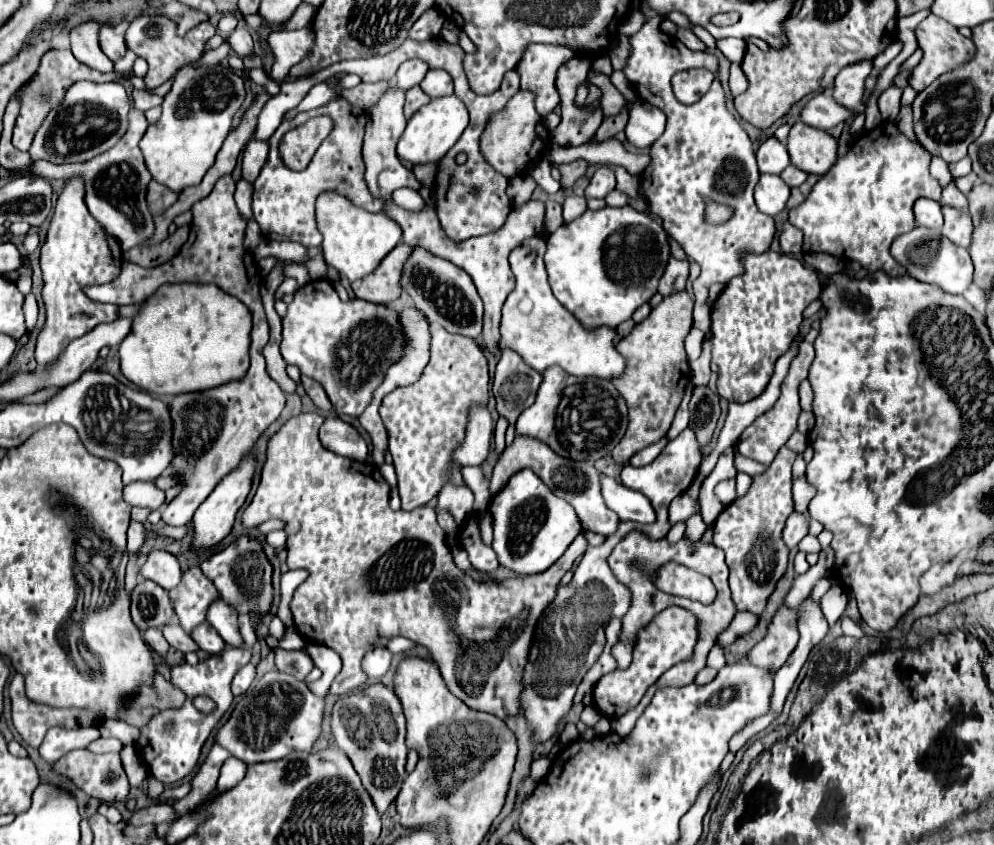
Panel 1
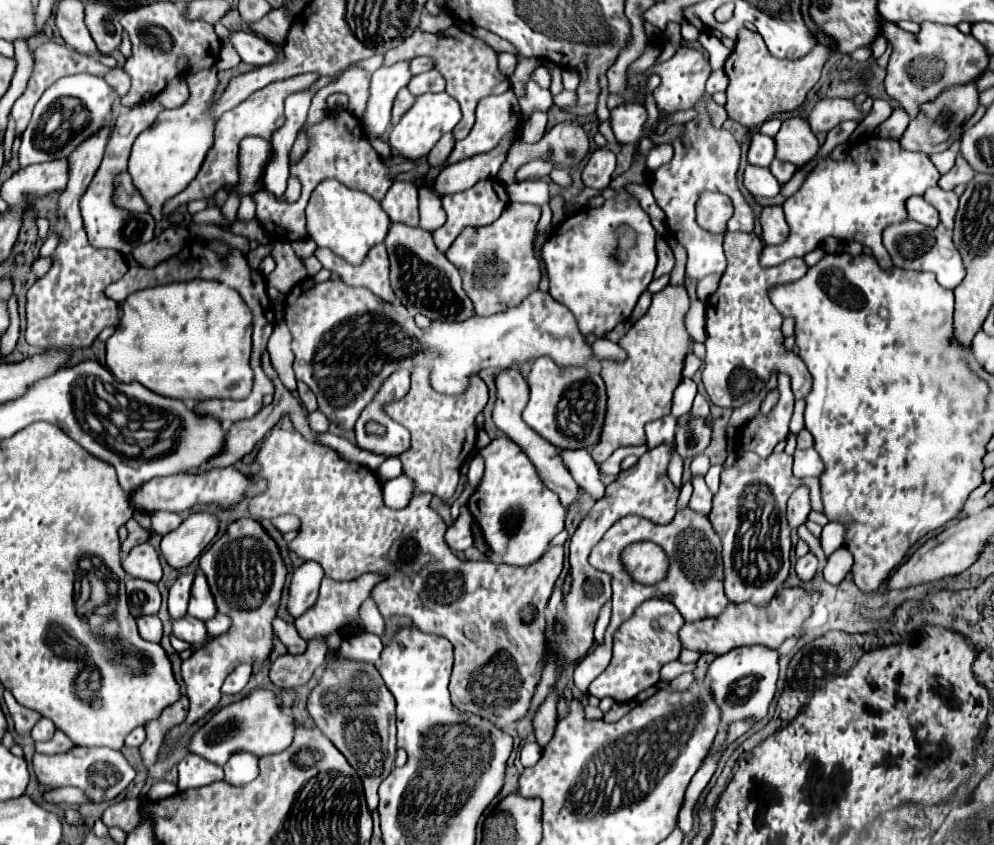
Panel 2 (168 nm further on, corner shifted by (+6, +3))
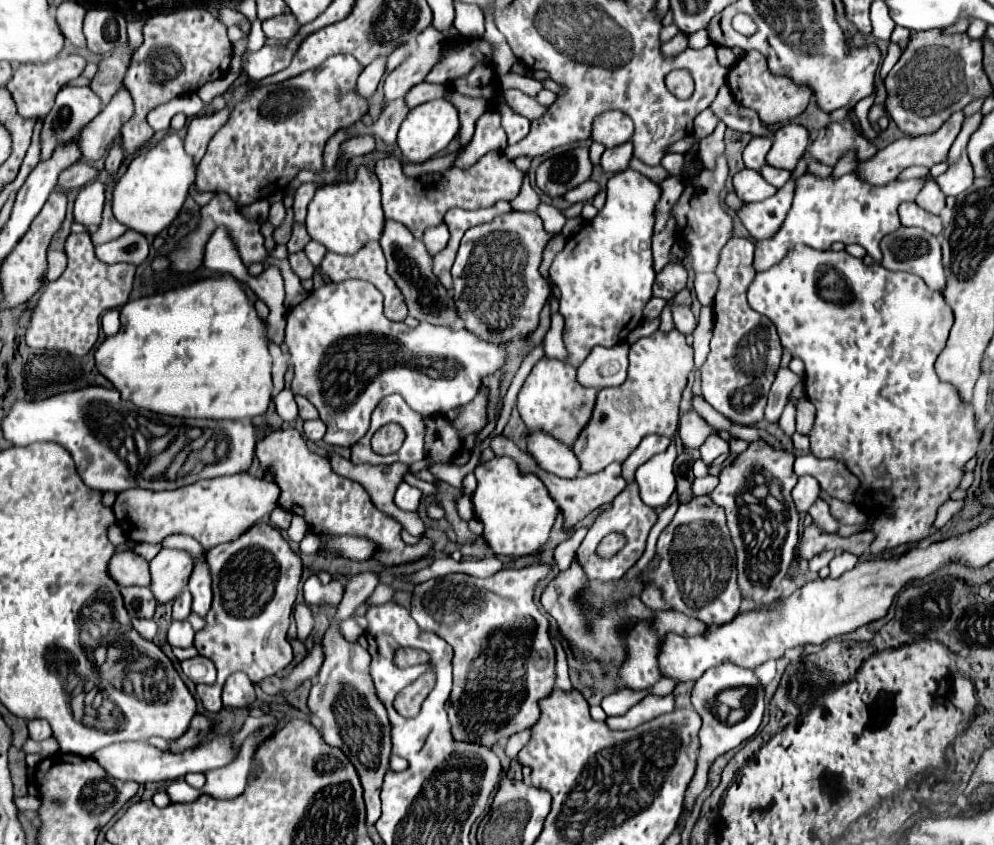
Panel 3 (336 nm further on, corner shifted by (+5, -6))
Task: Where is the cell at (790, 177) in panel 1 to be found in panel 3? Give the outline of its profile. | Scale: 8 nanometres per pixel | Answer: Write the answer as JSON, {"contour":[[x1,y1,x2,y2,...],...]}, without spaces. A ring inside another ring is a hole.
{"contour":[[765,164,763,170,759,170,759,174,761,174,769,184,773,184,775,188,781,188,781,186,791,178,791,172,787,172,787,170,779,170,779,168,773,168,773,166,769,166,769,164]]}

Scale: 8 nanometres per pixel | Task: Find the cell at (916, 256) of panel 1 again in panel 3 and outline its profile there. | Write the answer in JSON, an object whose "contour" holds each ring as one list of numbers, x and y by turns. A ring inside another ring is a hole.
{"contour":[[901,226,899,230,887,234,881,240,881,252,883,252,881,264,887,270,903,270,903,272,917,274,927,282,927,286,931,290,937,290,937,292,941,292,945,288,945,272,941,266,941,242,937,236,925,232,923,228]]}

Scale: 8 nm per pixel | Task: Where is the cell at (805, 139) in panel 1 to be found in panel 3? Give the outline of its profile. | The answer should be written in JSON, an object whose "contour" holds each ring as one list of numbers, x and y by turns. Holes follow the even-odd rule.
{"contour":[[783,124,775,136,773,136,773,146,767,154,767,164,773,168,785,168,793,170,799,162,799,158,805,154,809,146,809,132,799,126,799,124]]}

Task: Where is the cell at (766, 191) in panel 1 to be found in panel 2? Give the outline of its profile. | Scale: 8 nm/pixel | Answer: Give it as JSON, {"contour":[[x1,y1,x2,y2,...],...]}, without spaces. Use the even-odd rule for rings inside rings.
{"contour":[[748,165,744,171,744,187,754,197,776,197,780,193,780,183,766,167]]}

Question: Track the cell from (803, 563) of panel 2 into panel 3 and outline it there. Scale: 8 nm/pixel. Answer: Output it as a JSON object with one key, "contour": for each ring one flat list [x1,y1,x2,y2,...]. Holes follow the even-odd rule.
{"contour":[[825,550,825,552,821,552,821,554,817,554,815,558,811,558,809,560,809,568,813,570,813,572,817,572,817,570,821,570,823,566,827,566,829,562,831,562,831,558,835,556,835,550]]}

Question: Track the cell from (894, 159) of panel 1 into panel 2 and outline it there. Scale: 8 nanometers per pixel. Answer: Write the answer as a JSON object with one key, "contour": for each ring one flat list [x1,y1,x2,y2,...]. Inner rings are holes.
{"contour":[[870,135,858,145,850,145,844,159,826,159,806,177,804,185,784,201,784,215,790,235,782,245,766,245,762,251,762,265,772,267,792,257,804,257,814,251,824,239,836,237,844,243,858,241,872,249,872,257,882,269,890,269,892,261,882,245,882,231,888,225,908,219,906,199,924,195,926,189,936,187,940,179,938,169,926,153,902,149,900,141]]}

